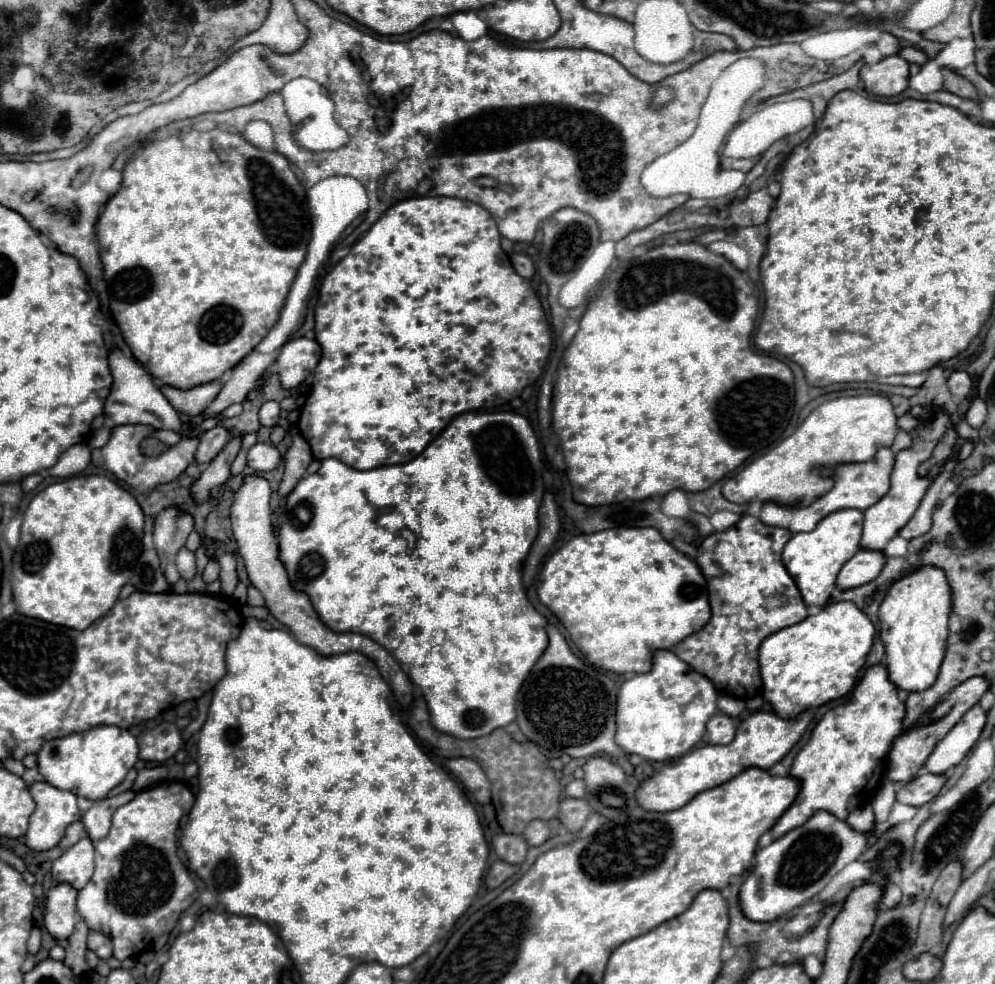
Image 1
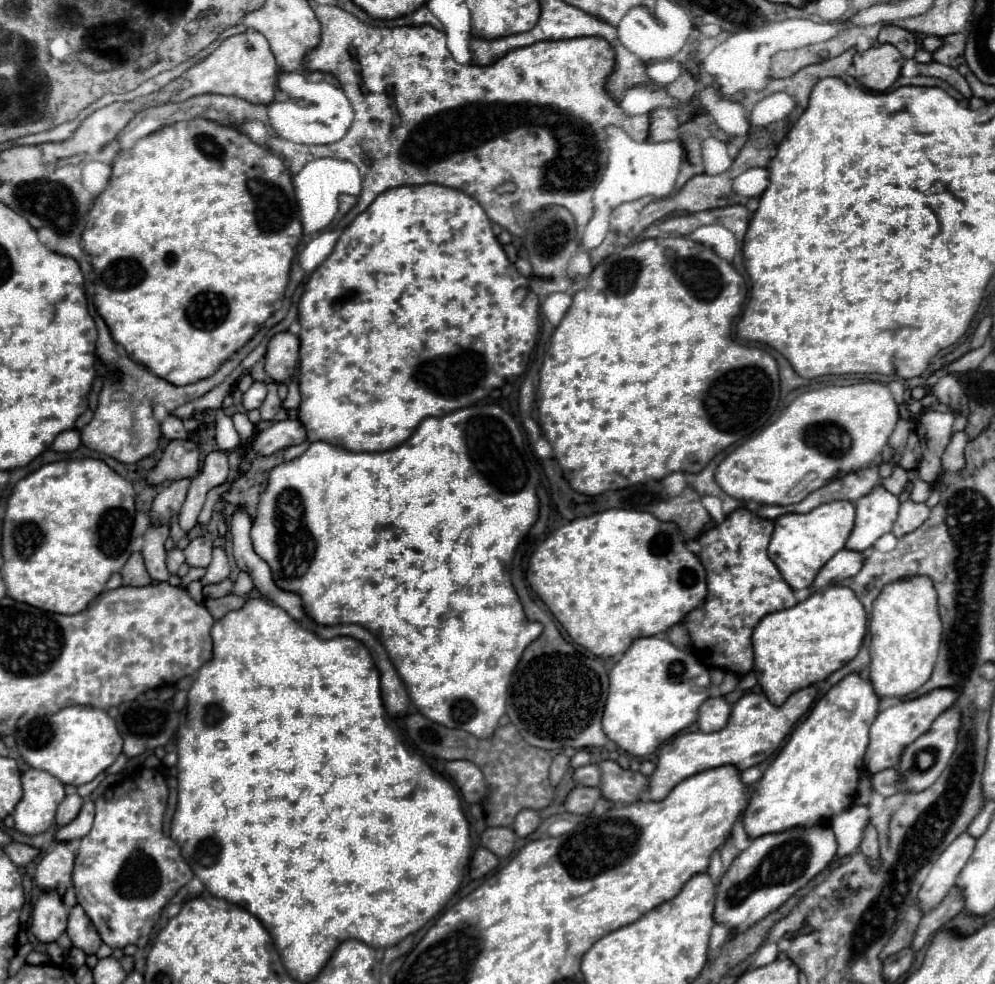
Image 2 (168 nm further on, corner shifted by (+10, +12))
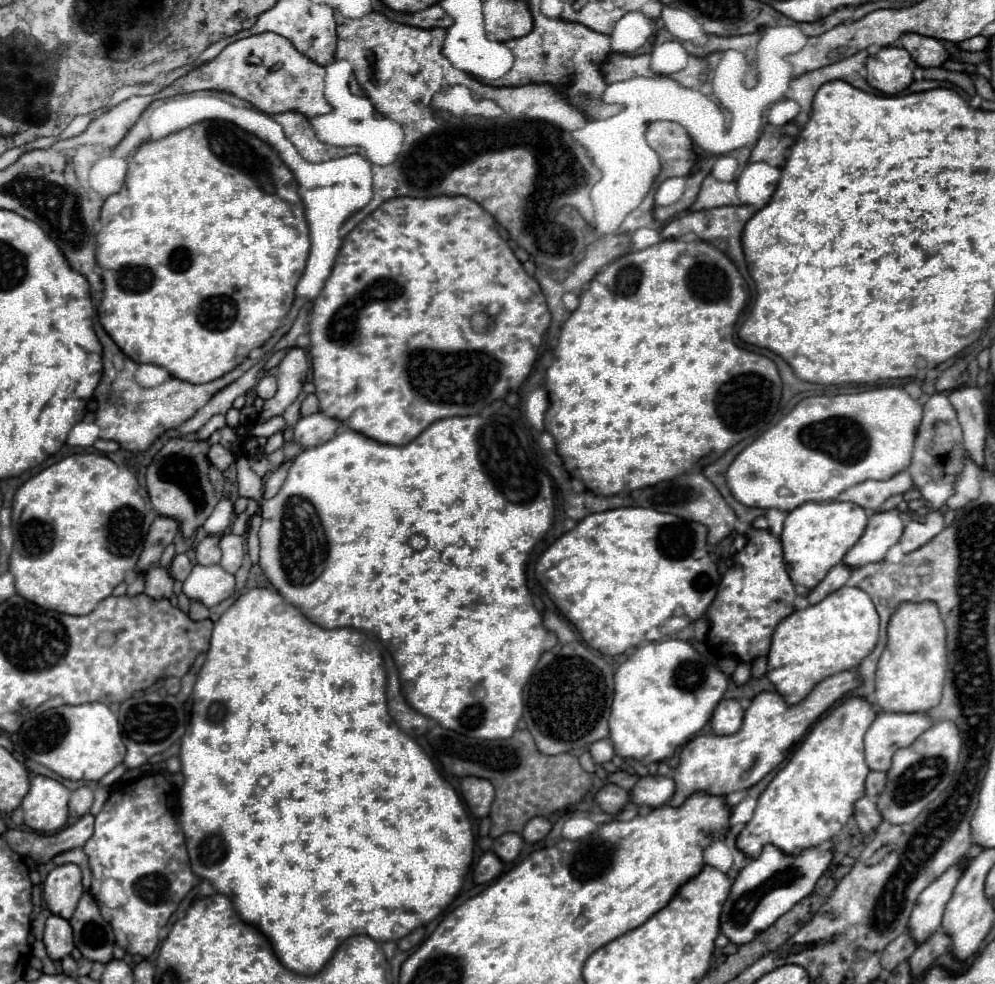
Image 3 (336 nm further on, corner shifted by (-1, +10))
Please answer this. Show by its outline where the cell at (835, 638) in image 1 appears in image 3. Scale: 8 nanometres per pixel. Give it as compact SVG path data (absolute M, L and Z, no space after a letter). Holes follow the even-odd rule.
M842 586L822 602L784 618L772 636L768 680L788 704L802 702L828 676L854 670L878 642L878 612L870 596L854 586Z

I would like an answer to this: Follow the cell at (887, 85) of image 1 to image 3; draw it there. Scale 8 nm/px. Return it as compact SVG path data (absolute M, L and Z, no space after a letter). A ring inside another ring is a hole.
M900 46L880 48L876 56L866 62L868 84L884 94L900 94L912 82L912 72L916 64L910 54Z

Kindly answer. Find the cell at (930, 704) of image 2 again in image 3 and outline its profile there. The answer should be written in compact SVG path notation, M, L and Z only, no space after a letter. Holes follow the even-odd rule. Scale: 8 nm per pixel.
M880 712L864 736L868 768L888 772L894 752L898 748L910 746L930 726L932 720L920 712L910 714Z

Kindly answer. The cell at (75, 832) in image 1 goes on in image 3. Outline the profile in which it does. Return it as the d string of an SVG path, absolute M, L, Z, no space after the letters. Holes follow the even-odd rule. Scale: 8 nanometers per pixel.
M86 786L78 788L76 792L72 792L72 798L70 798L70 816L74 818L80 818L84 814L90 812L90 806L92 806L92 800L94 800L94 792Z

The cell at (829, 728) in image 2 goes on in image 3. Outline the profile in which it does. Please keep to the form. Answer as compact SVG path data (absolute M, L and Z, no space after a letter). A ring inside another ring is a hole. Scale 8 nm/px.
M850 696L840 706L830 710L826 718L814 724L814 728L792 754L790 762L782 770L778 770L768 788L760 794L752 820L740 832L738 848L746 856L758 856L758 852L762 852L762 846L766 844L774 844L784 852L794 852L794 848L802 850L808 846L820 846L842 830L842 826L854 814L854 802L866 794L866 776L870 774L870 768L864 760L864 734L868 732L876 716L878 712L866 698Z

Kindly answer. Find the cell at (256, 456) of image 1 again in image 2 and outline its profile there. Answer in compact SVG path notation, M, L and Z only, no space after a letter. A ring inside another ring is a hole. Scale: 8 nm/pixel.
M281 420L257 434L253 442L253 450L257 454L269 456L269 454L275 454L277 450L285 450L305 440L307 440L307 430L299 420Z

